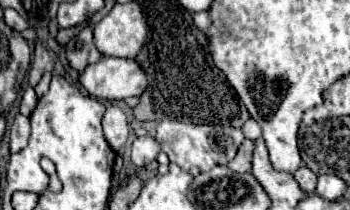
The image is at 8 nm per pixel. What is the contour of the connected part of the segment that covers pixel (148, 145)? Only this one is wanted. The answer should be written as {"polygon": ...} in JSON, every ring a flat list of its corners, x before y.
{"polygon":[[152,136,136,138,132,144,132,162,142,168,142,166,150,164,152,160,156,160,158,152,160,152,160,144,156,142,156,138,152,138]]}

